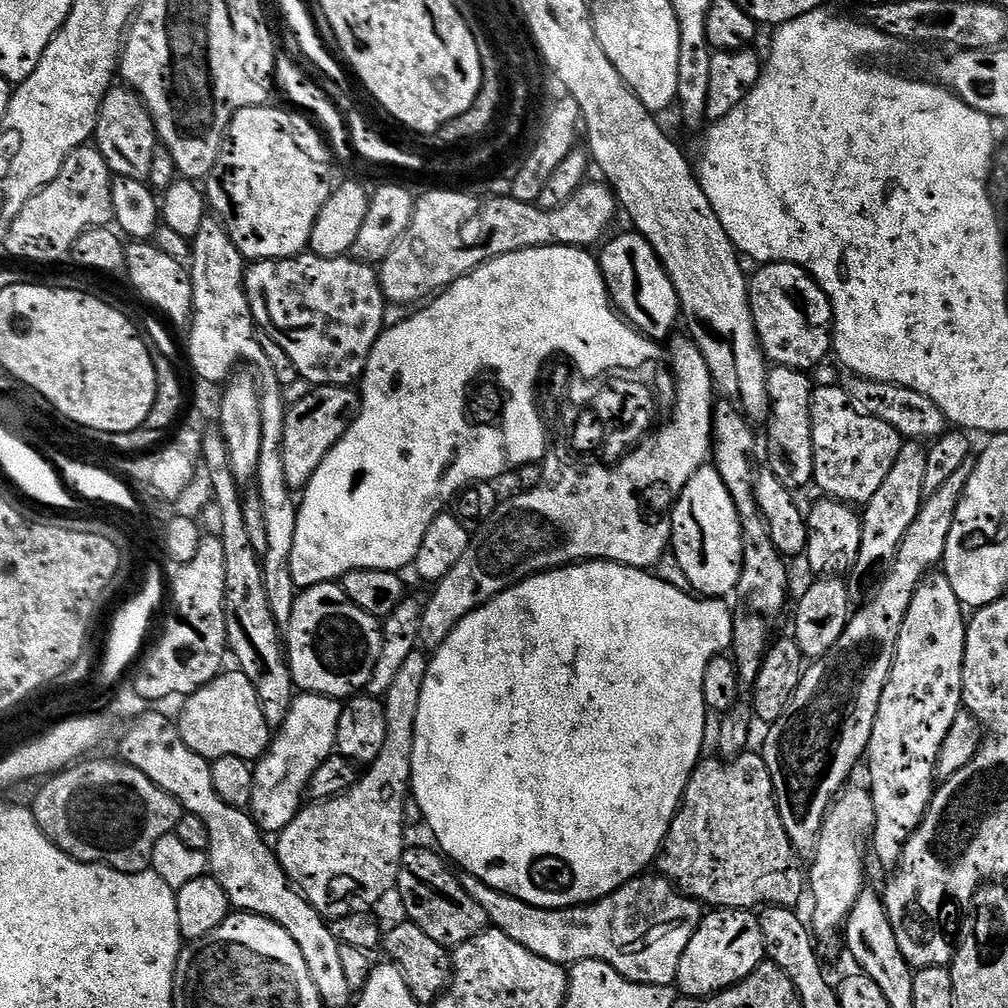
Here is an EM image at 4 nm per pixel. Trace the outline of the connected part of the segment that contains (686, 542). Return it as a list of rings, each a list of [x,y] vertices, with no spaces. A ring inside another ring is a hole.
[[[715,466],[697,468],[696,473],[684,483],[670,509],[670,519],[670,552],[676,555],[677,566],[688,579],[687,587],[704,598],[731,597],[739,583],[740,565],[744,556],[742,527],[735,502]]]

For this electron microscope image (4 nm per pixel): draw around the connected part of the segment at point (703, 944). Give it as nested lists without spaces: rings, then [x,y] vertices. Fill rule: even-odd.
[[[720,908],[712,910],[712,913],[695,928],[687,937],[688,945],[684,948],[680,960],[675,961],[676,979],[675,987],[684,991],[683,995],[688,998],[707,998],[723,992],[726,988],[733,988],[740,981],[745,980],[751,972],[755,972],[758,965],[765,963],[765,951],[763,932],[760,929],[760,921],[751,911],[743,908]]]

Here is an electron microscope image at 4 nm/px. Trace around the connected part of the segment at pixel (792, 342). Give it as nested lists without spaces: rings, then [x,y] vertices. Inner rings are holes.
[[[779,262],[775,264],[765,264],[759,269],[761,272],[756,272],[753,276],[750,276],[750,283],[748,285],[748,305],[752,308],[752,325],[755,328],[756,339],[761,349],[766,350],[766,356],[769,361],[775,362],[782,368],[798,368],[801,370],[811,369],[811,364],[816,364],[824,356],[824,339],[829,339],[830,336],[830,308],[828,303],[828,297],[824,295],[820,285],[815,280],[806,282],[806,278],[802,278],[802,273],[805,269],[799,268],[796,264],[781,264]]]

